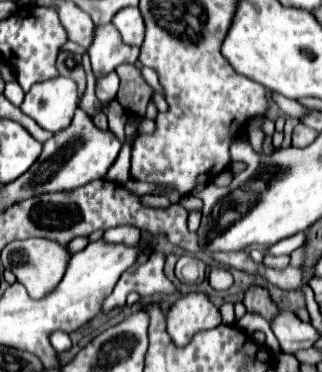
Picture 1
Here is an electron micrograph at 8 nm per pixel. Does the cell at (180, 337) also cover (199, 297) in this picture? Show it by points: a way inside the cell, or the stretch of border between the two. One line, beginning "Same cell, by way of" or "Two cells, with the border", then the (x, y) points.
Same cell, by way of (190, 317)

